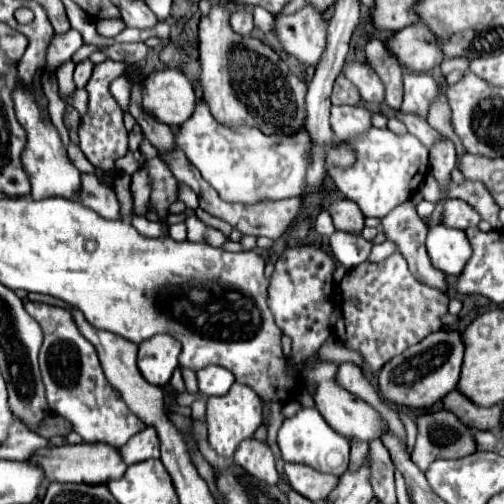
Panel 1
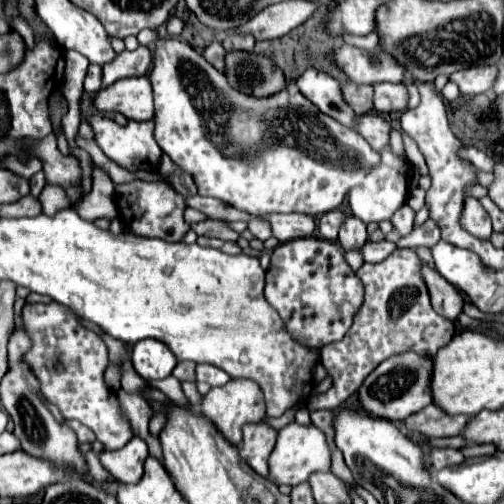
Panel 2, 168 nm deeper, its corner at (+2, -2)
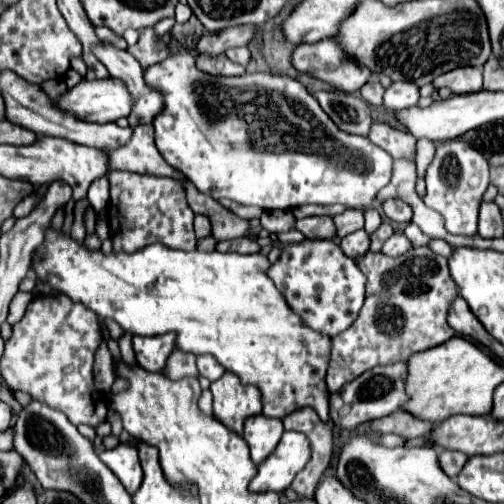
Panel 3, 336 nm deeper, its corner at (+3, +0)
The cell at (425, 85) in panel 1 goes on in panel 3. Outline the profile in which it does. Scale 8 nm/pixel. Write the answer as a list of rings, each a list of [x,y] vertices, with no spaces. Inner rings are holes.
[[[444,141],[436,143],[436,157],[426,171],[426,197],[424,203],[444,217],[444,227],[452,235],[476,235],[478,207],[490,183],[488,161],[468,143]]]

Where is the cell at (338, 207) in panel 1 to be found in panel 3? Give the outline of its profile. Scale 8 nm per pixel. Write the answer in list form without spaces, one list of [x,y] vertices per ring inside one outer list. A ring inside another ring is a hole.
[[[360,229],[360,231],[354,231],[354,233],[346,235],[344,239],[340,239],[340,247],[350,259],[356,259],[356,257],[362,257],[364,253],[368,253],[370,237],[364,229]]]

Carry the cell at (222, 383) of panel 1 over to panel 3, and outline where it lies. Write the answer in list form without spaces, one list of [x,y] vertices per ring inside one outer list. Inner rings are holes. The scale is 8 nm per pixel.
[[[210,353],[196,357],[196,367],[198,367],[200,375],[204,375],[208,381],[216,381],[216,379],[220,379],[220,377],[224,375],[224,371],[226,371],[226,369],[224,369],[224,367],[222,367]]]

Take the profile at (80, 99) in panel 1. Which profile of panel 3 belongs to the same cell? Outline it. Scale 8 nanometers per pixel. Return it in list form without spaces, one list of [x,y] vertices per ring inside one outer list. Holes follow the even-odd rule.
[[[140,125],[134,129],[132,139],[118,147],[116,151],[108,153],[110,167],[120,171],[132,171],[140,175],[156,175],[156,177],[172,177],[184,181],[184,173],[178,169],[172,169],[164,157],[158,153],[154,145],[154,127],[152,125]]]

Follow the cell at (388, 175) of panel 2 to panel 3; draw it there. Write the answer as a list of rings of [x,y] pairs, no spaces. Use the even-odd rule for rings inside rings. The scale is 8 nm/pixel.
[[[366,209],[364,211],[364,217],[366,217],[366,231],[372,235],[378,227],[380,227],[380,223],[382,223],[382,217],[380,217],[380,213],[376,211],[376,209]]]

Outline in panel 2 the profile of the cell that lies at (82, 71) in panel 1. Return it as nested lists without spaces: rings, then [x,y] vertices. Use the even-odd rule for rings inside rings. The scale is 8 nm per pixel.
[[[91,63],[87,77],[85,77],[85,91],[91,93],[91,91],[99,91],[99,89],[101,89],[101,67]]]

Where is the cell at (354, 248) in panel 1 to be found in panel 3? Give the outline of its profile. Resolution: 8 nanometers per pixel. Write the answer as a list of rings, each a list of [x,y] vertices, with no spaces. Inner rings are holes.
[[[394,233],[394,235],[384,243],[382,253],[390,255],[390,257],[400,257],[400,255],[404,255],[410,247],[412,247],[412,243],[410,243],[410,239],[408,239],[404,233]]]

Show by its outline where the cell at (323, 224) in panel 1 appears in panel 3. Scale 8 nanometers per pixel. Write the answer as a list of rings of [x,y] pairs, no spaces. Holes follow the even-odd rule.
[[[346,209],[342,215],[334,217],[334,223],[338,227],[338,237],[346,237],[352,231],[358,231],[364,227],[364,213],[356,209]]]

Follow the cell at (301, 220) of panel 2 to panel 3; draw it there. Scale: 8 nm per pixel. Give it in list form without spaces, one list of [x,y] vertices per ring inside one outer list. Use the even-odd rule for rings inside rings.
[[[306,217],[296,221],[296,229],[302,231],[308,239],[334,239],[336,225],[332,217]]]

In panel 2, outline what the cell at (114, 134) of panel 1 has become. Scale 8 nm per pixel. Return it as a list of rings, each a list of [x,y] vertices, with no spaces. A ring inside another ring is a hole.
[[[139,45],[135,51],[119,53],[111,63],[103,65],[103,85],[111,85],[125,77],[141,77],[151,65],[151,51]]]

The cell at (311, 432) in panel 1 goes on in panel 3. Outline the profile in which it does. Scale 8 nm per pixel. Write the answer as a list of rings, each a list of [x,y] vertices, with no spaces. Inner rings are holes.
[[[286,431],[280,439],[280,445],[272,451],[268,461],[262,461],[256,469],[256,477],[250,481],[252,491],[284,491],[290,487],[292,479],[308,463],[310,447],[308,439],[302,433]]]

